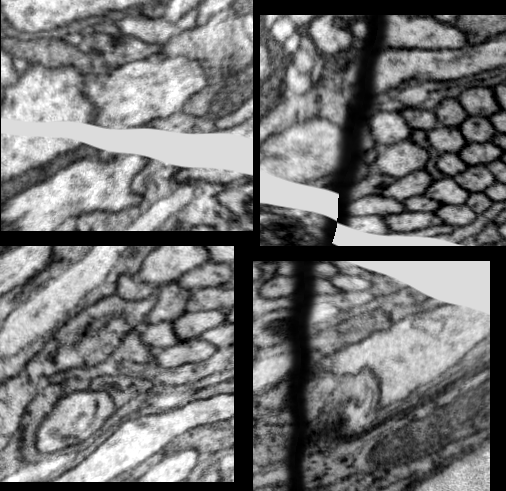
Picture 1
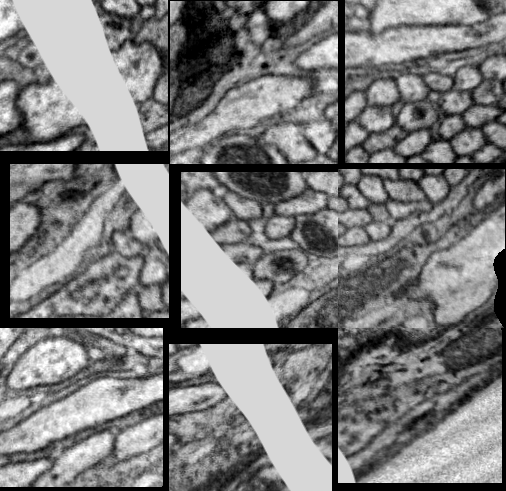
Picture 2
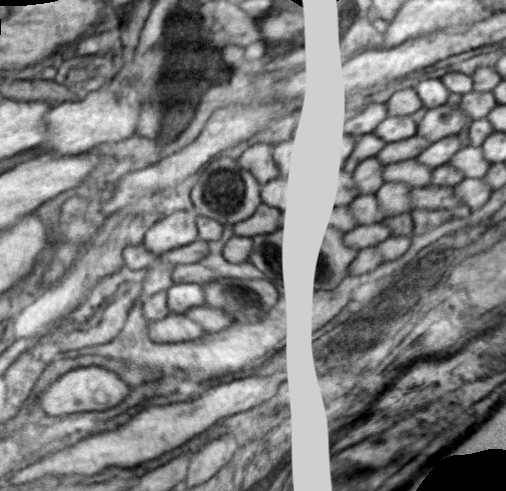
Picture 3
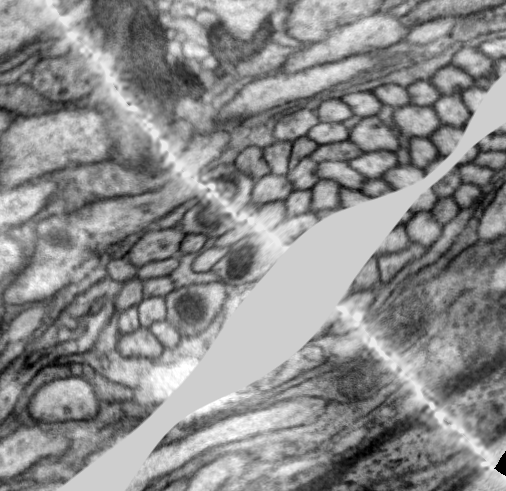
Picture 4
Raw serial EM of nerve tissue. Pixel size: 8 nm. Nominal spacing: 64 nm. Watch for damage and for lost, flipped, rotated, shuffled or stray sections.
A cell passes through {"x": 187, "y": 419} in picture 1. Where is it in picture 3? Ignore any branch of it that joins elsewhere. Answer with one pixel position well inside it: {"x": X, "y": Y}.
{"x": 160, "y": 430}

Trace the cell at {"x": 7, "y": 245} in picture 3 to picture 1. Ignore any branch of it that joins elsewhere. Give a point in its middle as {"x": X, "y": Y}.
{"x": 13, "y": 267}

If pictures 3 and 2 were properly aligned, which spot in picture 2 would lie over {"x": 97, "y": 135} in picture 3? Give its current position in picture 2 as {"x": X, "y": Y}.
{"x": 68, "y": 121}

